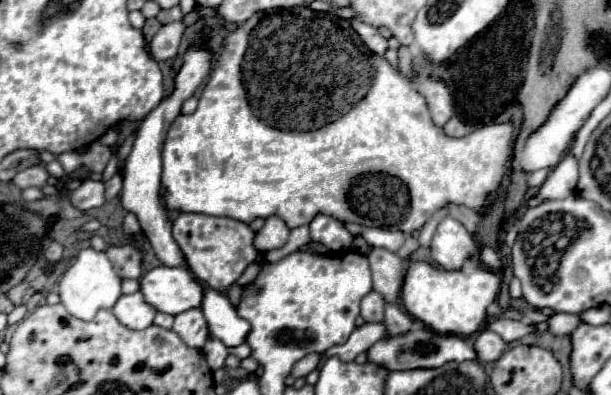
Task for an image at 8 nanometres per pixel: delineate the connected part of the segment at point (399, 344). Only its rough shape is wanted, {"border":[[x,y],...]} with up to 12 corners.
{"border":[[413,321],[383,337],[367,361],[389,371],[433,369],[477,359],[473,345]]}

